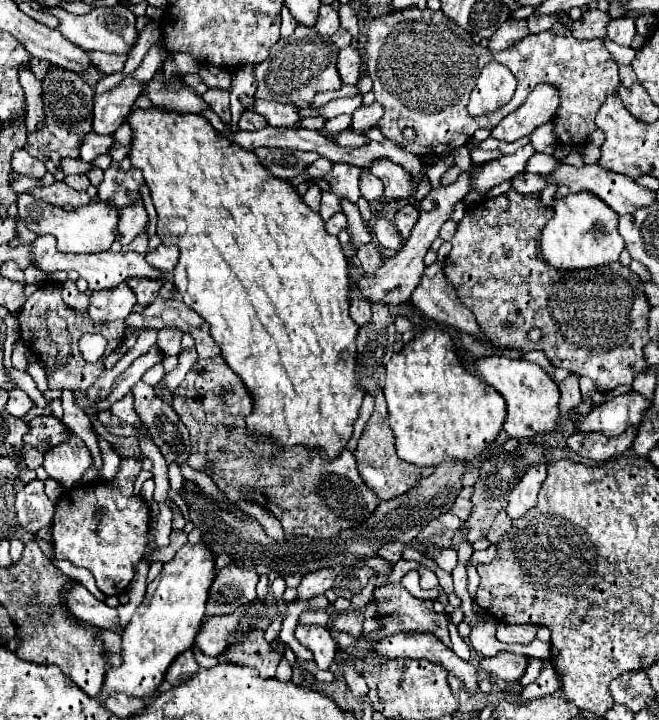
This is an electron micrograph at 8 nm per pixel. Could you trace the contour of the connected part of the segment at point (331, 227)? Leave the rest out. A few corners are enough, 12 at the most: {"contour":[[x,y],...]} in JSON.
{"contour":[[343,212],[325,222],[329,234],[339,234],[347,226]]}

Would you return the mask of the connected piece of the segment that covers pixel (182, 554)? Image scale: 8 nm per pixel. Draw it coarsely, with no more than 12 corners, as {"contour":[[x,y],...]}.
{"contour":[[183,546],[121,632],[99,702],[151,698],[189,650],[215,578]]}

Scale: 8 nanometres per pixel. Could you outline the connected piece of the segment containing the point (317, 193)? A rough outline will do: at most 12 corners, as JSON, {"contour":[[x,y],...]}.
{"contour":[[311,182],[303,196],[309,208],[319,210],[321,188]]}

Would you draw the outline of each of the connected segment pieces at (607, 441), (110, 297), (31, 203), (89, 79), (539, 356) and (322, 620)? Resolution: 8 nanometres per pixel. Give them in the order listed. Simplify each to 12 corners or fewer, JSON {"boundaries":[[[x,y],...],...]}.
{"boundaries":[[[635,426],[621,436],[581,432],[567,446],[591,460],[609,460],[631,448]],[[123,282],[93,292],[93,322],[125,320],[137,302]],[[29,192],[19,218],[59,252],[103,252],[115,242],[119,214],[91,202],[67,212]],[[89,66],[83,72],[77,72],[85,84],[95,86],[103,78],[101,72],[97,66]],[[539,350],[525,352],[525,360],[539,364],[551,376],[553,366]],[[305,610],[299,622],[305,626],[327,626],[325,610]]]}

